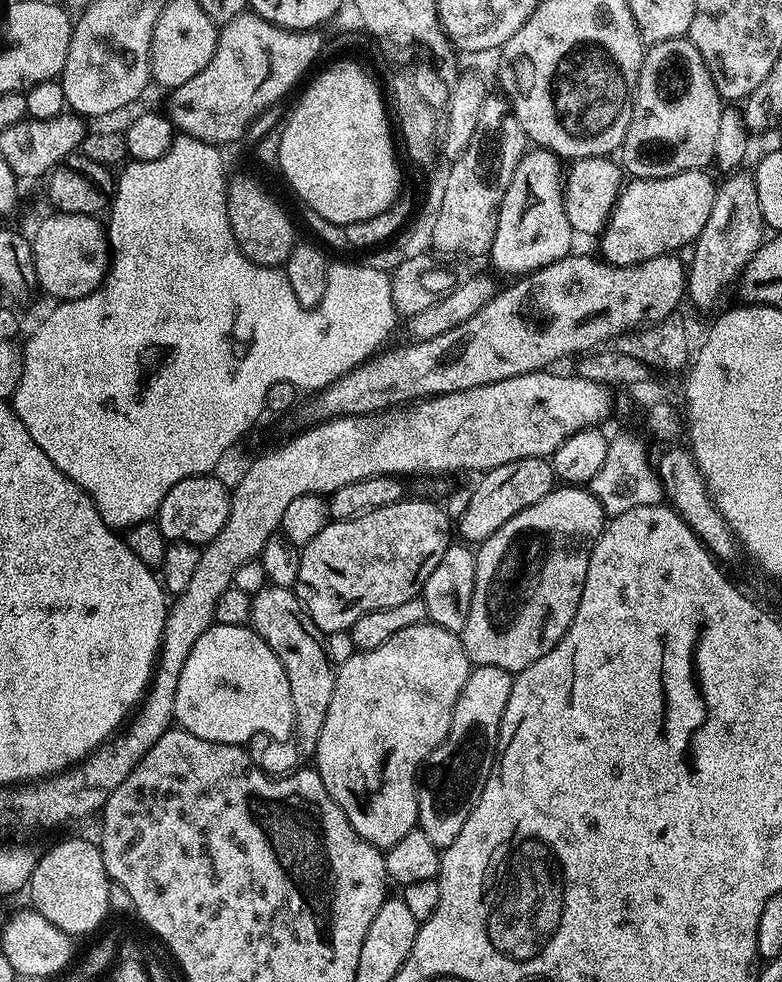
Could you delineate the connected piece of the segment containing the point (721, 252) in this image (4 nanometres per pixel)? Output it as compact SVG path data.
M738 170L729 175L726 181L719 183L714 198L714 210L710 210L710 218L706 222L706 226L702 226L702 234L698 234L692 252L692 264L686 268L686 296L696 308L708 312L711 308L719 309L721 307L720 299L728 292L728 287L732 283L739 281L743 277L744 269L748 263L752 261L753 254L759 250L760 245L766 239L766 225L764 215L762 214L762 206L758 203L758 186L755 179L751 175L747 176L747 171Z

